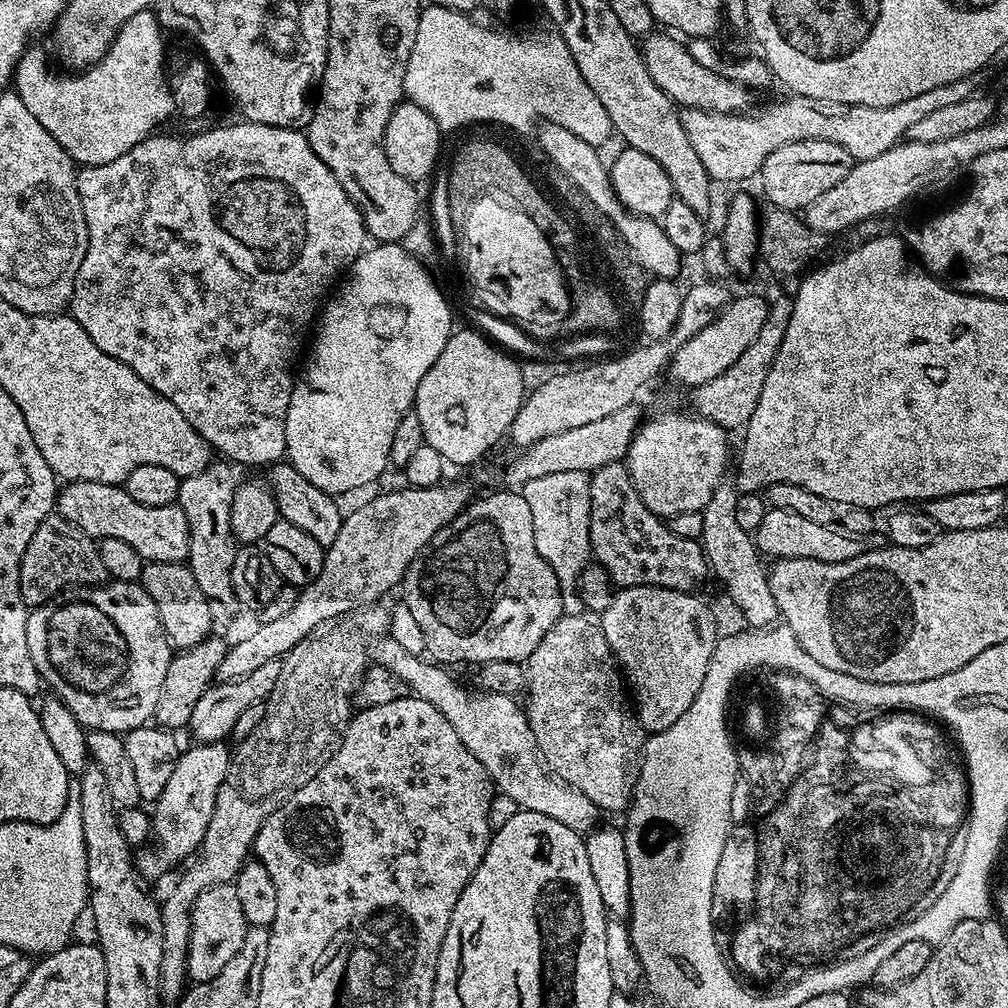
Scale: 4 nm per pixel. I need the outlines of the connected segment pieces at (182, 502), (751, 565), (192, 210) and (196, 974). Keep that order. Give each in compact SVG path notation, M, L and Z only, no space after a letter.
M209 467L206 472L181 479L178 506L186 514L192 530L192 549L188 553L187 563L202 594L206 594L209 601L217 605L235 605L238 599L232 580L232 567L238 548L232 532L232 503L238 480L235 480L226 469L216 467Z
M726 480L720 482L703 509L703 534L700 542L709 567L713 567L715 574L726 584L733 602L749 623L747 625L752 628L767 627L777 617L777 603L769 588L766 570L764 572L760 566L762 562L755 539L735 521L739 491L733 483L728 483Z
M239 123L226 128L214 128L210 132L202 132L198 136L192 136L182 141L147 138L141 141L140 144L134 145L128 153L122 154L121 157L108 164L98 164L94 167L84 166L76 172L76 189L80 195L82 210L84 211L86 226L88 227L88 245L86 246L86 258L82 258L82 266L78 266L78 274L74 278L70 314L76 319L78 326L82 326L82 330L86 330L86 334L90 334L90 338L94 341L94 346L98 346L98 350L102 350L106 354L110 354L110 358L118 358L118 362L130 366L130 370L134 370L134 374L138 374L138 378L142 378L142 382L150 385L162 398L174 402L174 406L178 406L178 410L182 410L182 418L186 418L186 422L190 422L190 426L194 426L194 430L198 430L200 437L207 441L208 444L211 444L217 453L222 452L224 455L229 456L230 459L237 460L240 464L265 464L265 466L271 466L283 461L286 456L284 450L286 446L286 410L290 406L290 394L294 383L292 367L296 364L296 355L299 354L300 347L302 347L301 352L305 347L306 337L309 335L310 329L321 311L322 301L325 299L324 291L332 283L335 285L337 283L336 275L340 271L343 273L345 270L351 269L352 263L357 260L361 252L365 251L366 243L364 244L364 240L366 241L366 233L364 220L360 217L360 209L349 199L346 190L342 190L338 178L334 178L331 170L314 154L307 135L303 131L295 132L297 129L292 126Z
M231 883L214 885L199 893L190 905L190 927L187 929L186 976L199 982L214 978L238 954L250 925L244 921L238 894Z

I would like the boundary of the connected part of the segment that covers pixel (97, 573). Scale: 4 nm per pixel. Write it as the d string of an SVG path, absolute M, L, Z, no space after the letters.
M59 514L46 517L34 530L34 538L30 538L30 546L26 546L20 563L20 589L29 609L45 604L65 588L91 586L105 576L97 541Z

